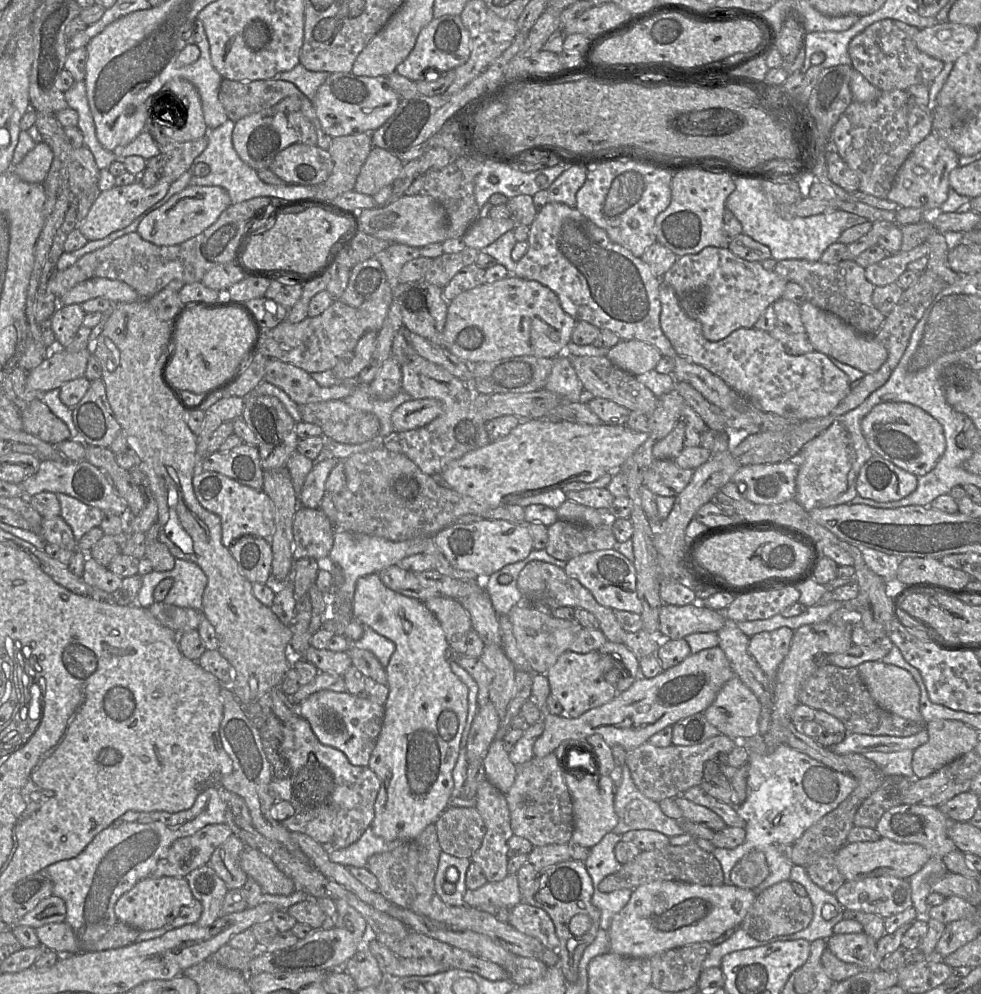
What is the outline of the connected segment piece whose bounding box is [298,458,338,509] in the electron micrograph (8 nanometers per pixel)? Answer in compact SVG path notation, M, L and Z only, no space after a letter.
M335 458L314 462L298 495L300 507L319 508L325 494L327 478L337 462L338 460Z

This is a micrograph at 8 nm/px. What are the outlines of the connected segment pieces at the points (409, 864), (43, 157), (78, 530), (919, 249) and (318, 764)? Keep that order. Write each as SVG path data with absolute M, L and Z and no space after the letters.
M430 824L415 839L401 842L389 852L372 855L365 868L377 878L377 891L397 907L444 923L455 930L470 930L486 935L515 956L539 960L547 967L559 964L559 957L555 950L548 949L538 939L517 931L508 922L500 922L490 914L478 911L474 907L446 905L434 888L440 853L435 824Z
M45 142L37 143L24 159L13 167L13 173L27 183L41 184L47 177L53 161L53 152Z
M56 493L56 496L60 503L60 515L71 527L76 542L89 530L100 526L102 510L86 505L67 494Z
M924 242L911 250L887 255L879 262L867 266L865 276L875 286L897 282L899 276L907 270L907 265L910 262L929 255L929 252L929 244Z
M296 716L282 723L283 741L281 748L290 765L290 774L284 779L272 779L269 792L275 801L284 800L291 803L296 813L312 810L335 810L334 835L328 844L328 850L344 849L356 842L374 819L374 804L379 792L380 781L369 766L354 766L341 751L322 744L313 733L308 721Z

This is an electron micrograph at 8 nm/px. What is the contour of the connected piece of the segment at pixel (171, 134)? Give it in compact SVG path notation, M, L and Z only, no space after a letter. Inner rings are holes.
M174 78L162 87L158 96L164 97L156 109L152 108L152 114L161 119L165 111L162 106L168 104L173 108L171 119L177 119L181 124L165 124L161 126L151 121L150 134L157 144L182 143L193 141L206 136L211 129L207 126L202 102L198 90L189 81L182 78ZM164 93L167 93L164 95Z

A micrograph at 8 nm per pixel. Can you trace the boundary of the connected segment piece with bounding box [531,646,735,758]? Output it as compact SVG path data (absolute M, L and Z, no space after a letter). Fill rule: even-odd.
M719 646L703 649L698 653L691 653L679 664L663 670L653 678L638 677L627 690L618 692L608 703L588 710L577 718L570 718L565 715L553 715L549 712L546 704L547 697L550 695L547 676L533 674L531 698L540 710L541 720L544 723L544 731L533 746L533 758L542 758L554 752L560 744L568 744L567 740L582 742L593 734L600 735L610 747L619 745L626 752L632 751L663 728L673 726L677 721L693 714L703 713L713 703L722 686L734 675L729 660Z

